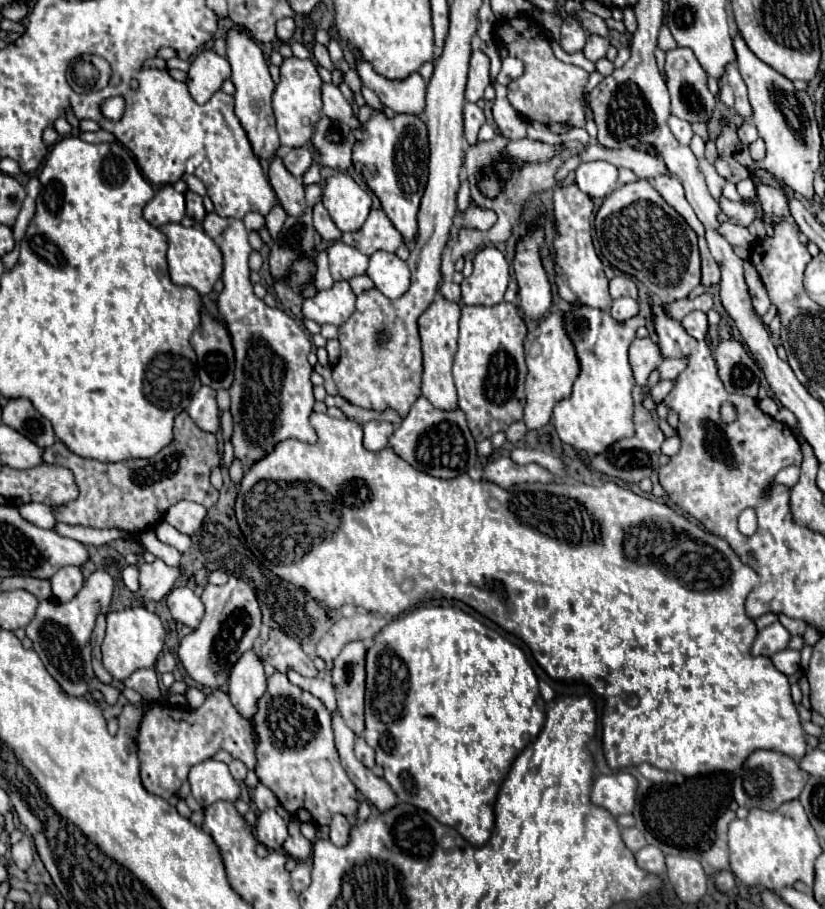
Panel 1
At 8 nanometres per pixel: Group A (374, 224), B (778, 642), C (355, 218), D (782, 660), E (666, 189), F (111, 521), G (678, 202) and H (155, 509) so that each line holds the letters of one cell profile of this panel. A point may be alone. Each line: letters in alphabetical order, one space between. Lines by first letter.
A
B
C
D
E G
F H

